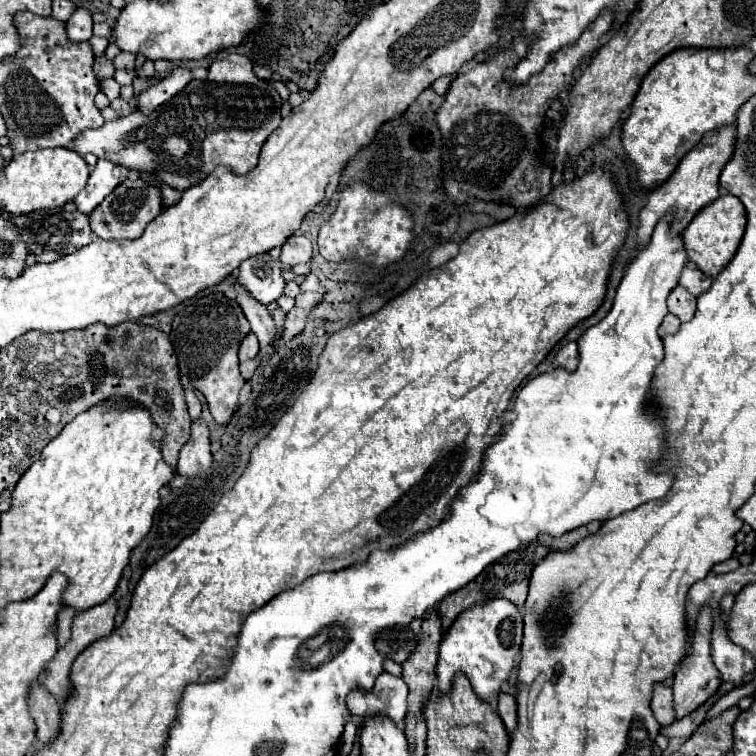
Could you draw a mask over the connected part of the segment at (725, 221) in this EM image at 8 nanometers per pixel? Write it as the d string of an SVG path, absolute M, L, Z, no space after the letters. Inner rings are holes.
M720 196L718 200L714 200L712 204L704 206L694 220L690 222L690 226L684 230L684 244L686 244L686 252L690 256L690 260L708 276L718 276L720 270L732 260L732 256L736 254L740 240L744 236L744 228L746 228L746 210L744 204L732 196Z

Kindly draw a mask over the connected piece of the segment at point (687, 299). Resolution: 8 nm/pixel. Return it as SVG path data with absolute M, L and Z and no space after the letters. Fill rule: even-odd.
M676 286L668 296L670 314L678 316L680 322L688 322L696 312L696 298L682 286Z

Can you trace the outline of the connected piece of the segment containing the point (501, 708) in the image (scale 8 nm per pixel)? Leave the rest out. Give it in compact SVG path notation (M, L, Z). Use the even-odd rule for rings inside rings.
M504 692L498 696L498 714L500 714L504 726L508 728L508 732L512 732L516 728L516 720L518 720L516 718L516 700L514 700L514 696L504 694Z

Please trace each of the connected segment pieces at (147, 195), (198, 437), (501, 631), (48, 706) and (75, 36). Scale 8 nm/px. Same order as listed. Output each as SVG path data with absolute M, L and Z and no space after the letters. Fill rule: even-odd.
M130 176L126 178L106 200L90 212L92 234L104 240L136 240L144 234L144 228L162 212L160 190L146 184L144 180Z
M202 418L192 420L190 440L180 450L178 472L186 476L198 476L204 468L210 468L210 430Z
M492 598L482 606L472 606L464 610L462 616L454 620L454 626L446 630L436 664L436 686L438 690L448 690L456 672L464 672L478 694L480 700L496 702L494 696L500 692L500 686L508 680L516 664L516 656L522 646L522 610L504 598Z
M38 680L30 684L28 710L36 722L38 740L42 744L52 742L60 732L60 704L50 692L46 692L46 688Z
M76 8L74 14L70 16L70 20L66 22L68 28L68 38L72 42L82 42L82 40L90 40L92 36L92 14L86 8Z

